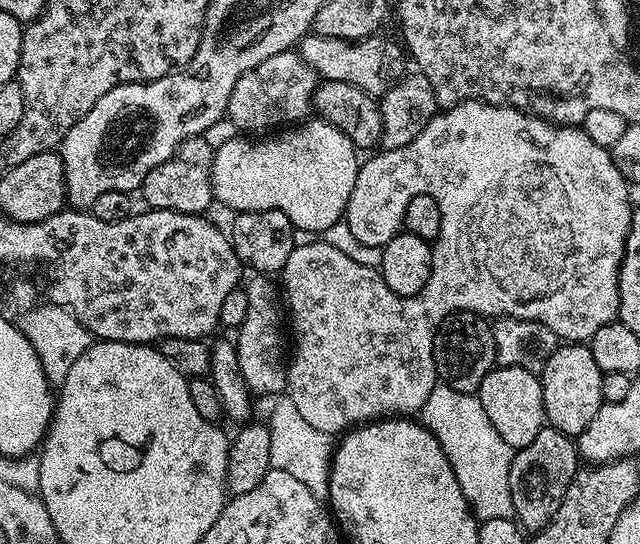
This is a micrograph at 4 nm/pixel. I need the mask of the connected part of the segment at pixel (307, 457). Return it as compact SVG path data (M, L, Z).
M287 397L275 400L272 407L272 416L266 419L270 433L270 461L271 466L278 471L290 473L297 481L302 481L314 497L322 501L328 498L328 471L332 468L334 454L333 436L322 433L322 429L314 429L303 419L302 413L294 406L294 401Z

